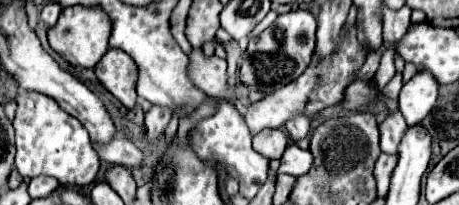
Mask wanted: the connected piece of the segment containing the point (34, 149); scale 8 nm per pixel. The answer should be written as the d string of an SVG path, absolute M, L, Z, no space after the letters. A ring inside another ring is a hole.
M18 90L16 96L16 168L24 178L34 178L40 174L56 178L60 184L88 186L96 180L100 170L100 158L90 144L88 130L70 114L66 114L58 102L40 92Z

